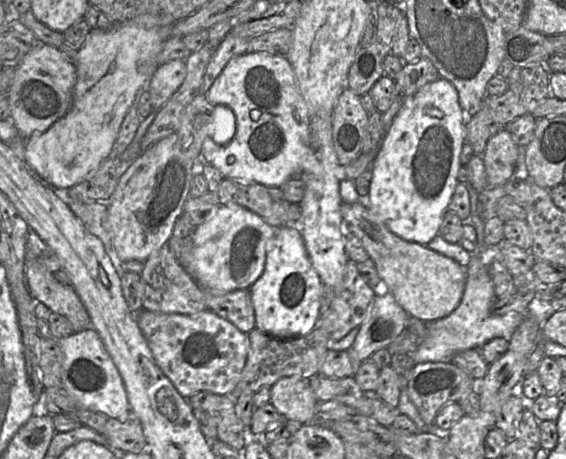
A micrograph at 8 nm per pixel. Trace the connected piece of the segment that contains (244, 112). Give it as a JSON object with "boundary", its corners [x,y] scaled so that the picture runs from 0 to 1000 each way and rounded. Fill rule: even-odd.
{"boundary":[[[435,113],[412,124],[364,200],[364,214],[375,229],[398,229],[408,235],[417,257],[417,290],[405,312],[387,316],[371,298],[364,298],[355,322],[357,353],[380,364],[396,388],[428,401],[463,401],[495,410],[509,390],[532,377],[571,379],[569,357],[549,316],[542,229],[507,124],[461,113]],[[445,240],[459,242],[454,264],[442,257]]]}

